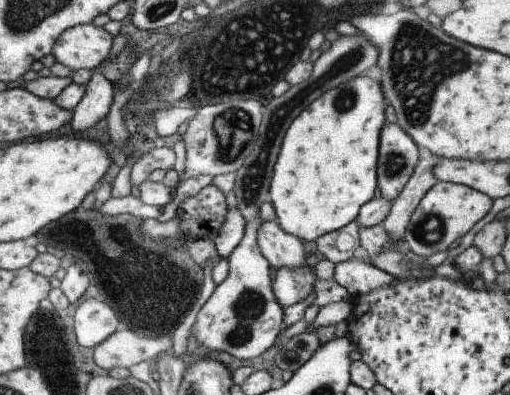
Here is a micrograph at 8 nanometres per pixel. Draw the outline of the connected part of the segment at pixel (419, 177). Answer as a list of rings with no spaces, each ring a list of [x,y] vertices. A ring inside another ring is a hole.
[[[422,152],[405,186],[399,192],[397,198],[392,200],[389,214],[387,214],[383,222],[391,244],[397,244],[399,240],[403,239],[409,216],[413,214],[413,210],[419,204],[423,194],[436,183],[437,180],[433,176],[433,168],[435,168],[435,164],[439,160],[441,160],[441,157]]]

